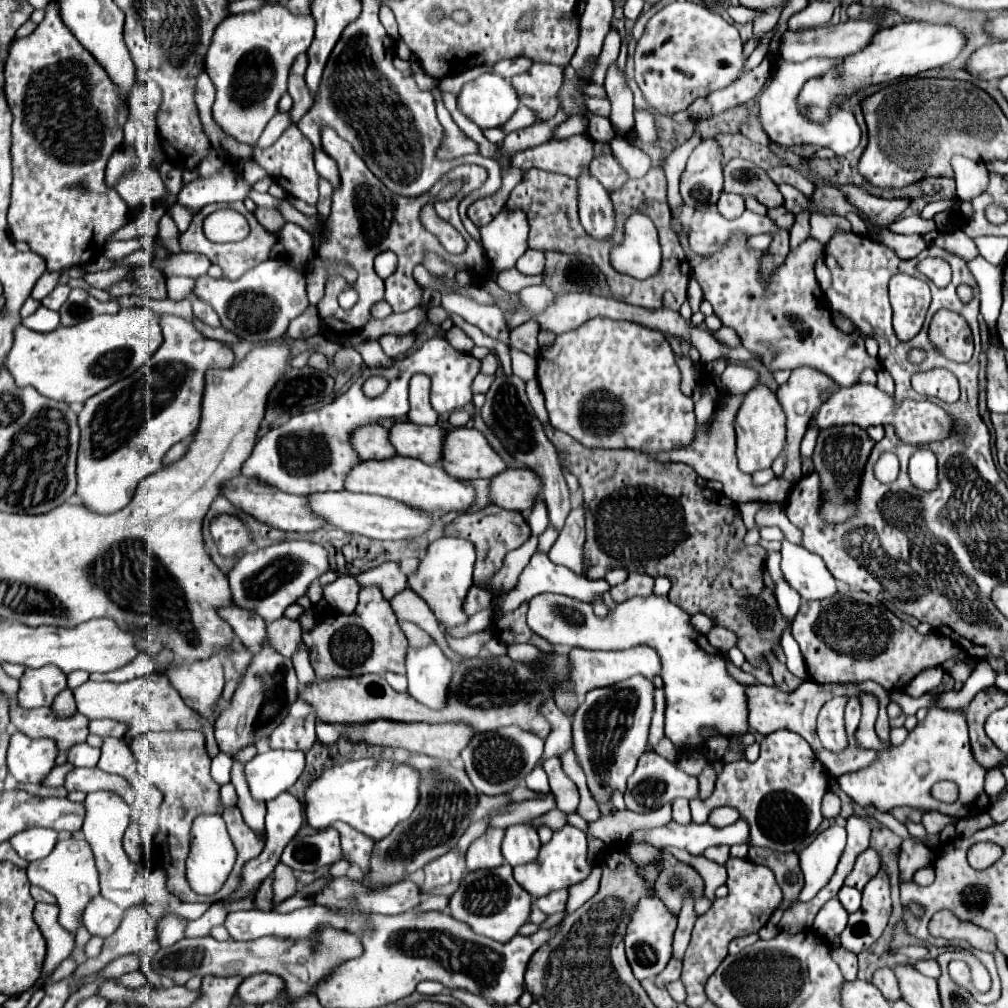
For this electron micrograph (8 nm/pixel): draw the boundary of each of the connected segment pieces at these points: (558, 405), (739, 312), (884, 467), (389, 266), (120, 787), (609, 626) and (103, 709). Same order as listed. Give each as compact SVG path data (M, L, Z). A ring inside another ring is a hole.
M607 317L589 319L579 329L561 333L557 337L557 341L551 345L551 349L539 351L539 357L537 357L537 379L539 379L541 391L545 395L545 407L549 411L549 421L551 421L553 429L569 433L573 439L577 439L585 447L635 449L635 451L643 451L643 453L661 453L661 451L679 449L681 445L691 445L693 439L695 439L697 423L695 423L695 413L693 413L693 401L689 397L685 397L681 393L681 389L679 389L679 369L675 365L673 349L669 347L669 343L667 343L667 339L665 339L663 333L659 333L655 329L649 329L645 325L639 325L639 323L633 323L633 321L611 321Z
M673 217L673 229L679 235L679 241L685 251L687 261L691 267L691 277L697 279L697 283L703 289L703 297L713 305L715 315L723 321L725 327L733 327L741 341L743 347L749 349L751 353L759 355L763 365L769 371L777 371L777 369L795 369L801 365L813 365L817 363L817 369L823 371L825 375L829 375L839 387L851 387L859 381L859 375L863 369L871 367L877 369L879 361L869 357L863 345L863 335L859 331L855 333L843 333L833 325L833 317L827 305L827 299L815 279L815 261L823 255L823 245L809 237L805 243L801 243L795 251L791 251L785 259L785 263L775 271L775 275L771 277L769 285L763 285L757 277L757 263L763 255L763 251L751 251L745 247L745 235L743 233L735 233L727 245L725 251L715 253L713 257L701 257L691 251L688 244L687 234L681 231L681 223L677 217Z
M885 453L877 459L875 463L875 477L881 481L881 483L891 483L897 479L897 473L899 473L900 465L897 461L897 457L893 453Z
M387 251L387 253L379 253L375 257L375 271L381 279L387 279L393 271L397 269L397 255Z
M97 767L93 769L73 769L67 779L65 779L65 787L69 791L83 791L83 793L93 793L93 791L113 791L117 793L125 803L133 805L135 803L135 795L129 787L129 783L119 777L119 775L109 775Z
M541 593L531 601L527 623L553 645L581 649L629 649L647 645L655 649L663 665L663 685L667 695L665 735L677 749L695 747L697 739L701 739L701 727L717 727L723 733L735 733L735 737L731 737L735 743L747 733L745 687L727 673L721 653L709 645L705 635L701 641L701 635L689 623L689 615L667 597L633 597L619 603L607 617L597 617L593 607L583 601L555 593Z
M163 673L137 677L125 683L97 683L87 681L73 689L77 711L87 719L115 719L129 725L127 737L137 737L147 731L175 731L175 729L201 729L205 733L205 747L211 757L219 753L219 745L213 735L213 723L205 721L197 711L189 709L177 689Z

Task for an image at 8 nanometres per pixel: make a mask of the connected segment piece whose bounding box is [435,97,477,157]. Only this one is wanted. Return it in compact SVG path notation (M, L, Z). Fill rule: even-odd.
M437 97L435 99L435 109L437 109L437 117L441 121L441 125L445 127L445 147L441 149L441 157L459 157L459 155L467 155L467 153L477 153L477 143L473 139L469 139L451 119L449 111L443 105L443 99Z

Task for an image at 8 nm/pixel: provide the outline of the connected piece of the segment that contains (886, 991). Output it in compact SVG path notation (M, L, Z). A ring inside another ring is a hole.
M889 967L877 969L873 975L873 985L883 993L883 997L887 1001L897 1001L901 999L901 993L897 989L897 977L893 975L893 971Z

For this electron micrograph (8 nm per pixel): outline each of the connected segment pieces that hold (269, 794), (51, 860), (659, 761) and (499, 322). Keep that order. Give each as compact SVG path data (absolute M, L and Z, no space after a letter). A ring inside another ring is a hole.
M267 751L255 755L245 765L247 783L251 795L261 801L269 801L287 791L305 769L303 751Z
M75 837L59 839L49 857L29 863L27 875L31 885L39 885L51 895L55 895L57 905L61 909L59 913L61 925L75 933L79 927L81 913L85 911L87 903L99 893L99 873L97 873L95 857L93 857L93 851L89 849L89 843L85 839L75 839Z
M643 753L633 775L627 779L627 789L625 789L627 809L635 813L649 813L659 809L665 803L665 799L675 799L675 797L697 797L697 777L679 771L673 763L665 761L657 753Z
M457 293L445 295L441 299L441 305L449 313L461 315L467 323L477 325L487 335L509 343L509 331L507 331L507 325L505 325L507 317L501 313L499 307L495 307L495 305L481 305L475 299L465 297L465 295L457 295Z

